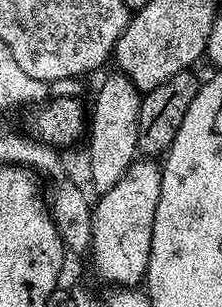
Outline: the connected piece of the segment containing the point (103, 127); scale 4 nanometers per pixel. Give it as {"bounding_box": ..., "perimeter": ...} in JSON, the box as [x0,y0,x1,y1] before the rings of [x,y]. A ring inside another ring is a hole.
{"bounding_box":[87,72,140,194],"perimeter":[[[112,72],[112,77],[103,81],[103,86],[95,93],[95,106],[89,109],[89,140],[87,145],[87,165],[91,168],[91,185],[96,194],[103,194],[125,175],[125,171],[139,153],[139,136],[137,123],[139,122],[140,90],[122,73]]]}

